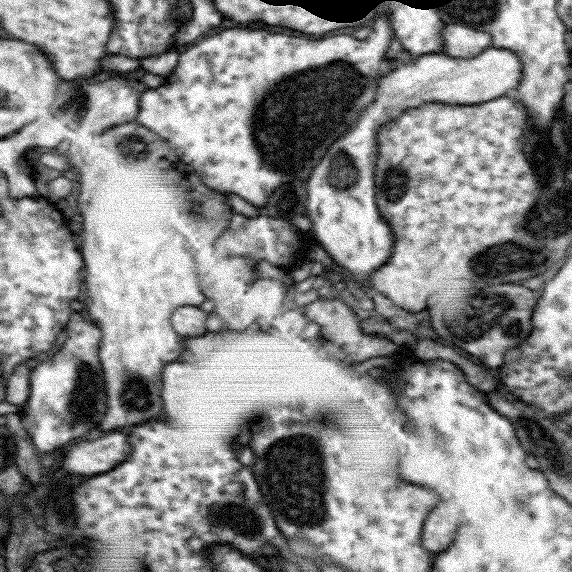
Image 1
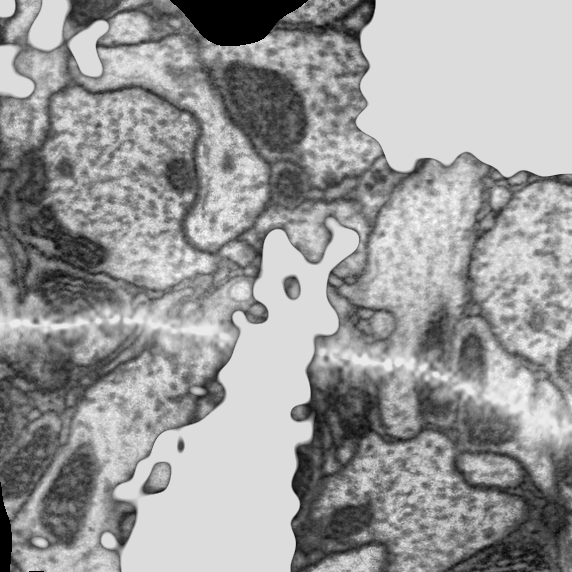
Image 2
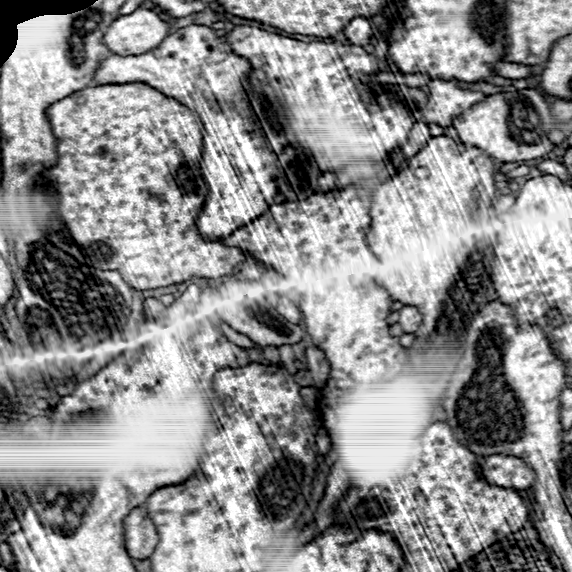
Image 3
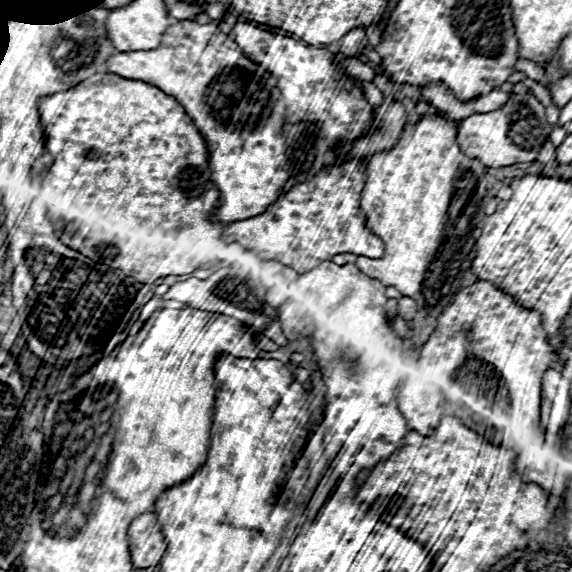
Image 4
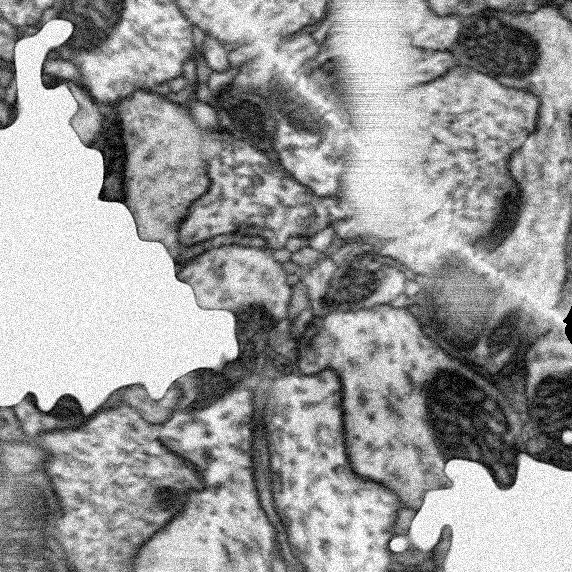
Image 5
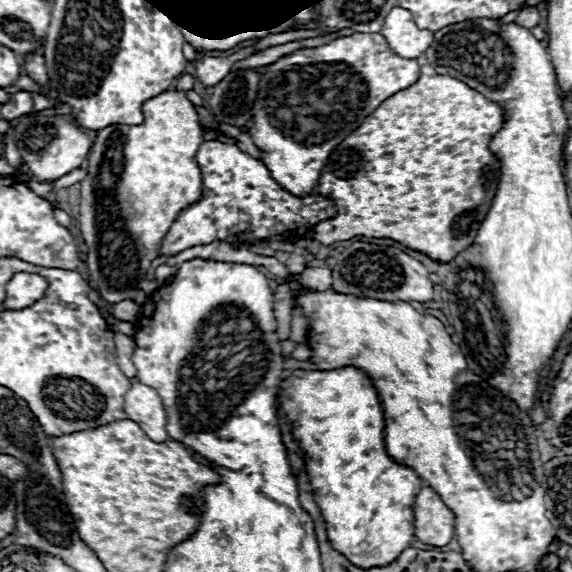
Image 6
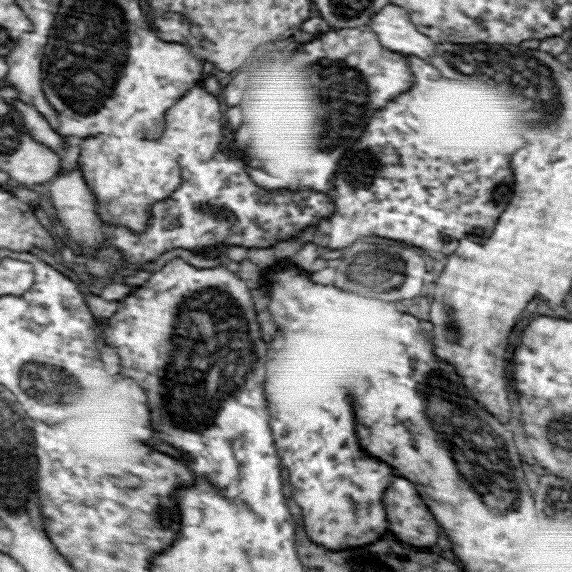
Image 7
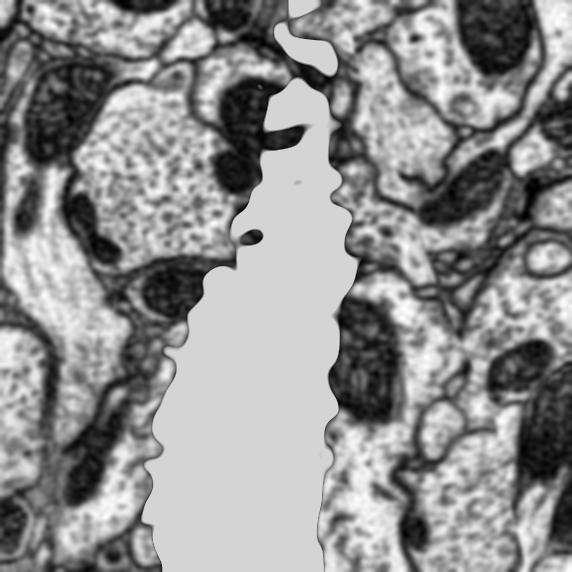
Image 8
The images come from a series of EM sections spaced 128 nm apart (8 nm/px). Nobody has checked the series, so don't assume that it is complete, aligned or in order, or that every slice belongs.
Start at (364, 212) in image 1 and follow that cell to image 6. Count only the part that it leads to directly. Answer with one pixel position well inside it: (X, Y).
(315, 100)

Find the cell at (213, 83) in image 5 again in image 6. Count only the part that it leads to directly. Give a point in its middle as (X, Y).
(274, 53)

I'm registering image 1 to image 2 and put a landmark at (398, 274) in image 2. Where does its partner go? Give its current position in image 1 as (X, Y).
(156, 269)

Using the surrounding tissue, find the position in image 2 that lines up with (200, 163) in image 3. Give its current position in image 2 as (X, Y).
(197, 160)

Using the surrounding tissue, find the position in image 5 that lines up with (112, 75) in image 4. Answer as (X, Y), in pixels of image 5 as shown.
(464, 72)

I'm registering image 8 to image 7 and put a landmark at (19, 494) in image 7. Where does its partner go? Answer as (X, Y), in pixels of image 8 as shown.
(530, 486)

